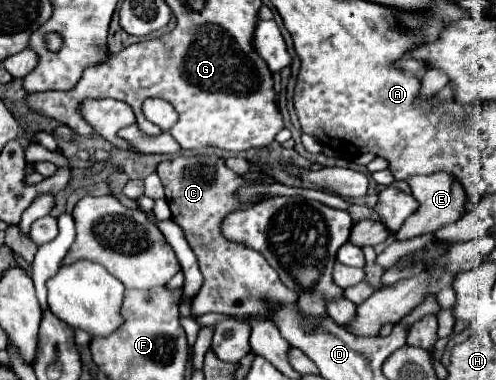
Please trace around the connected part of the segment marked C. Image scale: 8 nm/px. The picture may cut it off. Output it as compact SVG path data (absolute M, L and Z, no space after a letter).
M179 156L179 158L171 160L171 162L159 164L157 176L161 178L161 182L165 186L165 198L167 198L167 204L171 208L171 214L173 214L171 218L183 228L185 238L187 238L189 246L193 248L193 252L195 252L195 256L199 260L199 268L201 268L201 272L205 276L205 282L203 282L199 294L191 302L191 312L195 316L203 316L207 312L219 312L219 314L227 314L227 316L259 314L263 318L271 318L273 308L287 306L287 304L293 304L297 300L295 292L291 292L279 280L277 272L267 264L267 260L259 252L255 252L251 248L245 248L241 244L233 244L233 242L229 242L229 240L225 240L221 236L219 226L221 226L223 216L227 216L235 208L249 206L249 204L241 204L241 202L237 202L233 198L235 190L239 186L243 186L245 182L223 164L223 158L219 158L219 156Z

